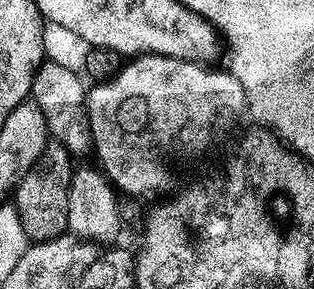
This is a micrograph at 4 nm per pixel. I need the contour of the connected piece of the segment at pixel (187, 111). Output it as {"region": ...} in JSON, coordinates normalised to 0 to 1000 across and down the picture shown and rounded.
{"region":[[[446,190],[395,218],[404,221],[392,235],[382,228],[350,266],[306,284],[293,315],[287,304],[274,318],[271,422],[290,460],[296,536],[315,547],[312,588],[328,595],[366,661],[395,661],[404,675],[494,675],[529,654],[554,564],[596,564],[653,533],[697,439],[777,381],[774,315],[732,246],[669,246],[634,211]]]}

